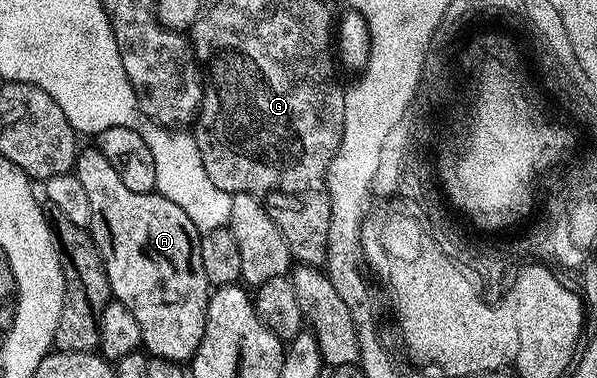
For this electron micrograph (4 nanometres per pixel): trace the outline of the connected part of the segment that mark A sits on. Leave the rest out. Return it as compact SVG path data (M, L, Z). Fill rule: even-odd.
M81 148L76 155L74 172L82 187L86 187L86 196L90 199L90 232L104 261L112 297L130 307L130 315L134 315L138 331L142 331L143 348L154 357L191 362L198 343L202 343L210 296L206 271L202 271L200 229L190 223L186 211L182 211L178 203L170 203L170 199L161 193L130 191L98 148Z

